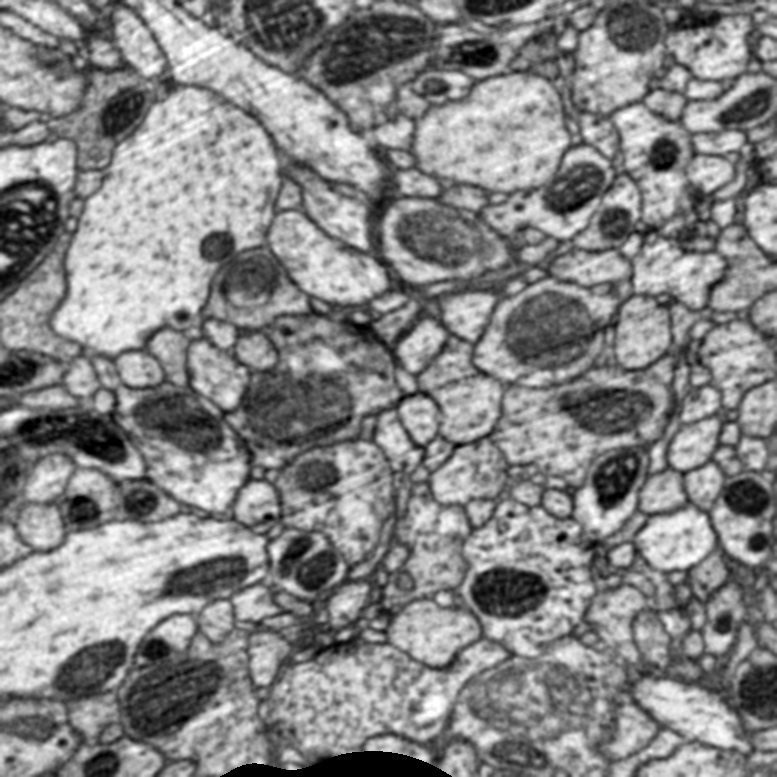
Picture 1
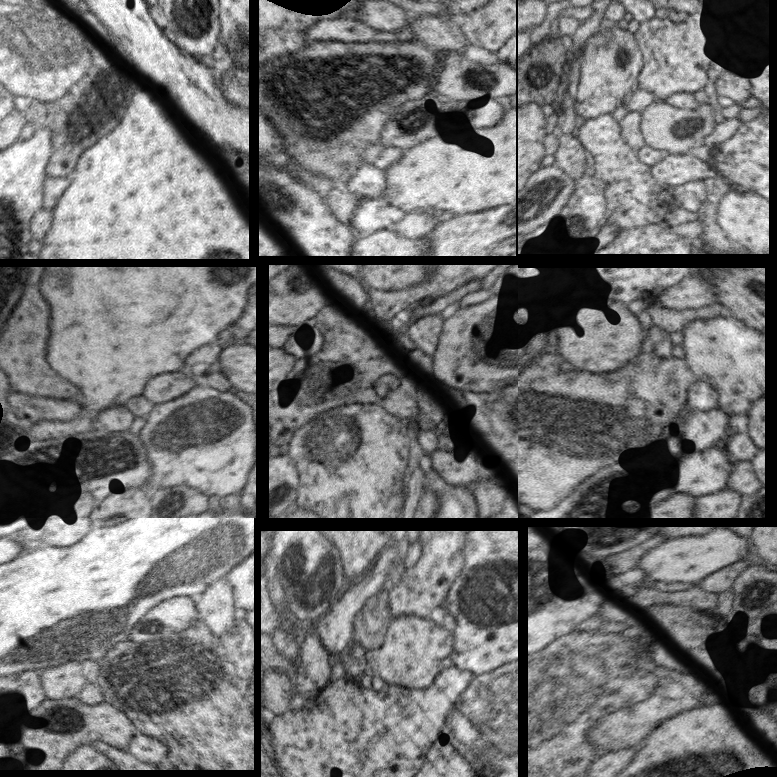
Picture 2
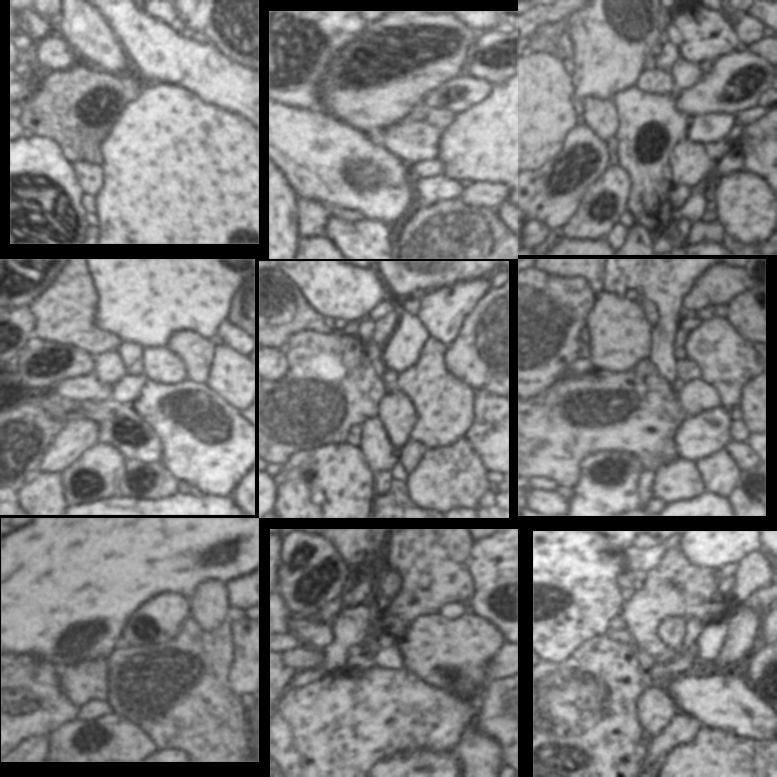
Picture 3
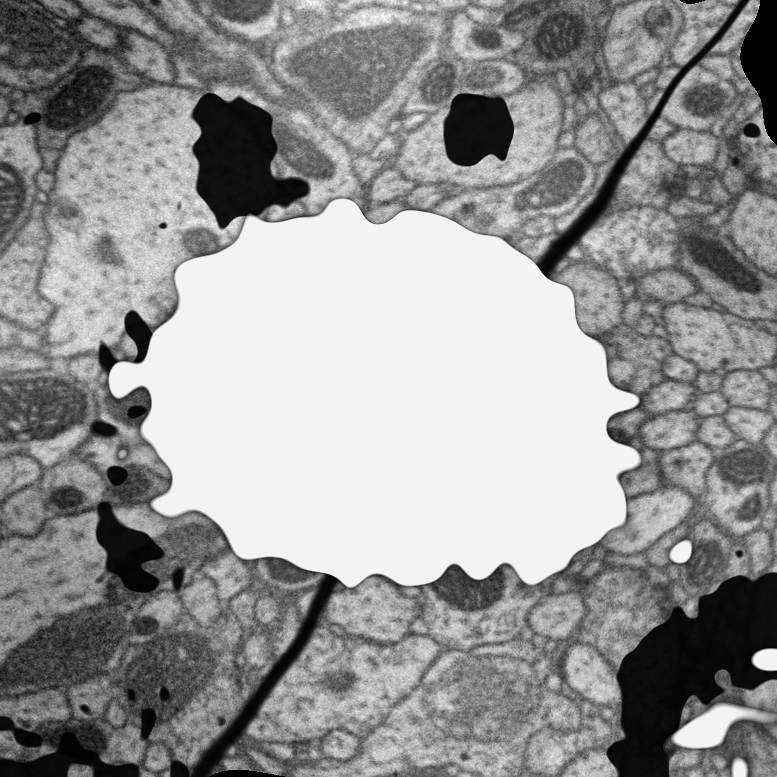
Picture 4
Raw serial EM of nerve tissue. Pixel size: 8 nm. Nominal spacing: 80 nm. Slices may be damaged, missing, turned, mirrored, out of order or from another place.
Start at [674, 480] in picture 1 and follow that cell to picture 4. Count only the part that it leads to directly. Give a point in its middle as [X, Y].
[641, 476]

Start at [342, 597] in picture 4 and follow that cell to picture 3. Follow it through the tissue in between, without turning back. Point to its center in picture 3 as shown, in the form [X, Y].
[447, 653]

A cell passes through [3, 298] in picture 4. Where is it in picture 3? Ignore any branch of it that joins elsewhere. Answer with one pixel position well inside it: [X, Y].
[66, 311]

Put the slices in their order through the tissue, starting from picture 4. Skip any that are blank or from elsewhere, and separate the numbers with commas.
4, 2, 1, 3

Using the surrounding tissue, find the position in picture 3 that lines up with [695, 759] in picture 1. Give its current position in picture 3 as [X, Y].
[711, 748]

